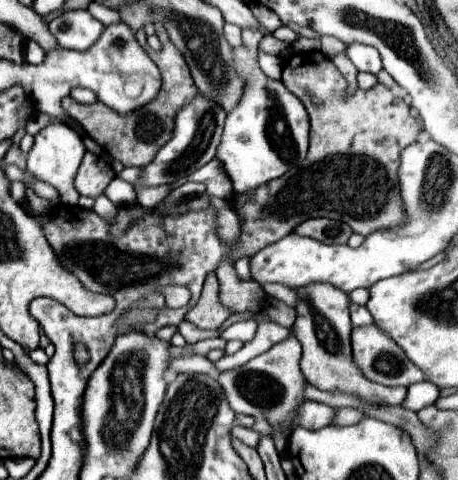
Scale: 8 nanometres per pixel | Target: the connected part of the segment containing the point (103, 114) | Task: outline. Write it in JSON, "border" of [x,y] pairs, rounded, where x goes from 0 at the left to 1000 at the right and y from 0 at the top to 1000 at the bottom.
{"border":[[[338,50],[338,67],[343,67],[343,79],[356,92],[356,100],[347,108],[334,108],[328,102],[314,63],[301,63],[295,69],[295,77],[306,96],[325,110],[325,121],[352,146],[356,179],[352,179],[352,192],[347,192],[343,208],[334,208],[317,225],[303,225],[299,233],[286,233],[286,238],[273,238],[273,242],[260,242],[255,233],[247,233],[242,225],[234,225],[221,213],[172,217],[172,213],[155,208],[151,200],[138,208],[142,233],[155,246],[164,246],[186,267],[186,275],[216,304],[225,304],[242,325],[251,325],[269,346],[299,346],[299,350],[308,350],[308,346],[325,342],[334,333],[334,325],[343,321],[343,313],[378,283],[378,250],[386,242],[386,225],[395,225],[395,217],[413,217],[413,208],[430,196],[430,183],[426,183],[426,175],[417,167],[417,154],[413,154],[413,142],[408,142],[395,108],[369,83],[369,71],[360,67],[360,54],[356,50]]]}

